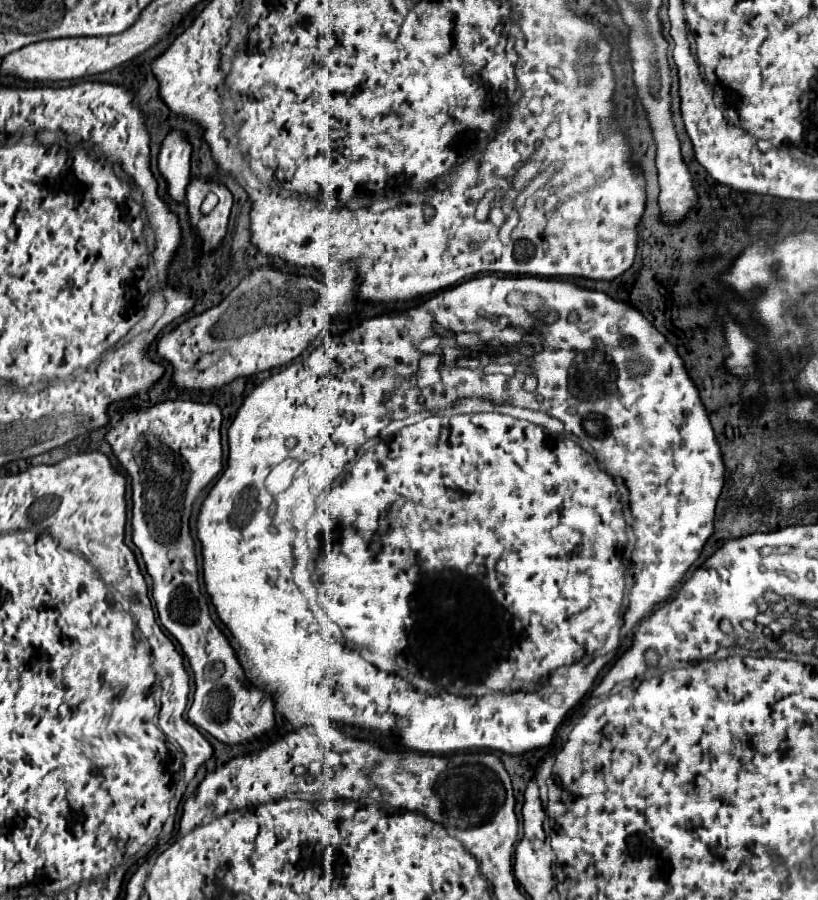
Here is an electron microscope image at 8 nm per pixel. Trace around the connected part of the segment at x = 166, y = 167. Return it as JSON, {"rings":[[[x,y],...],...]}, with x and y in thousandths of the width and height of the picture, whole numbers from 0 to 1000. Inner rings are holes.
{"rings":[[[209,147],[199,160],[197,169],[192,173],[192,187],[197,196],[202,198],[204,216],[221,227],[226,222],[226,211],[231,204],[231,173],[233,173],[233,160],[226,156],[221,147]]]}

